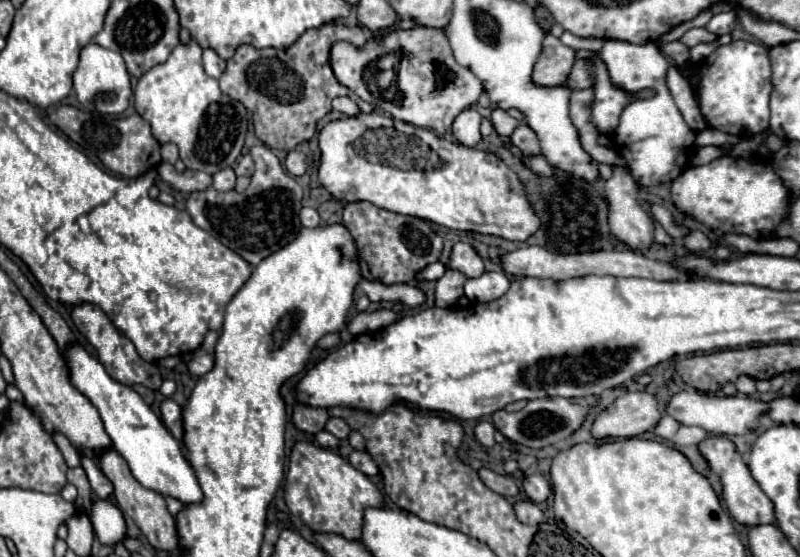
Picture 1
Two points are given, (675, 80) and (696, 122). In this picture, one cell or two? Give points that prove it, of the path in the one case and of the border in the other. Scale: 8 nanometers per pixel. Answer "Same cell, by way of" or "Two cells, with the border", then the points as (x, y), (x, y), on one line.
Same cell, by way of (685, 100)

